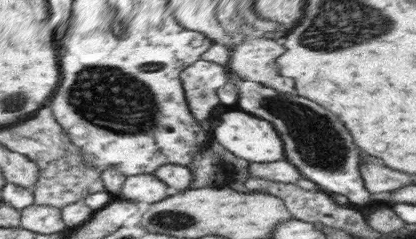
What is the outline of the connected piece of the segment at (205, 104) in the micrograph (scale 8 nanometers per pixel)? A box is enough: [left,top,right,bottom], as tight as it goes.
[180,59,229,130]

